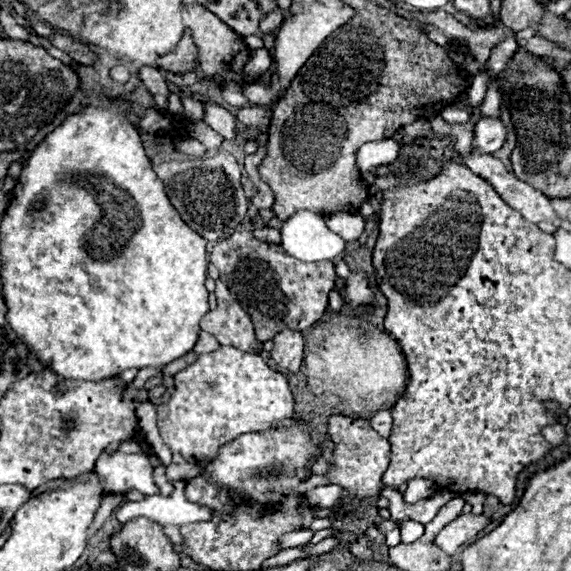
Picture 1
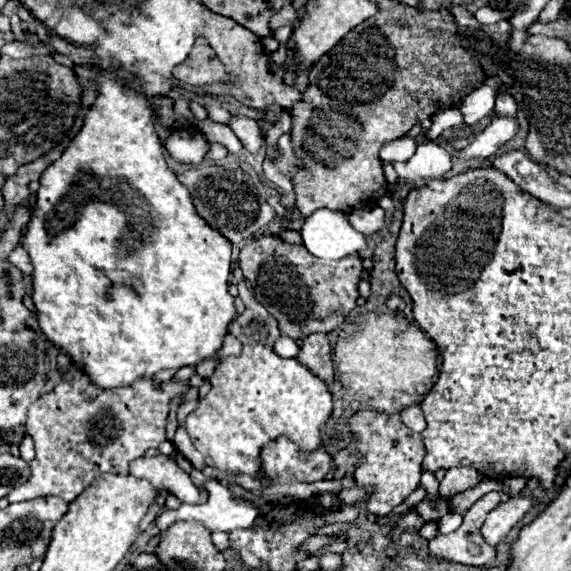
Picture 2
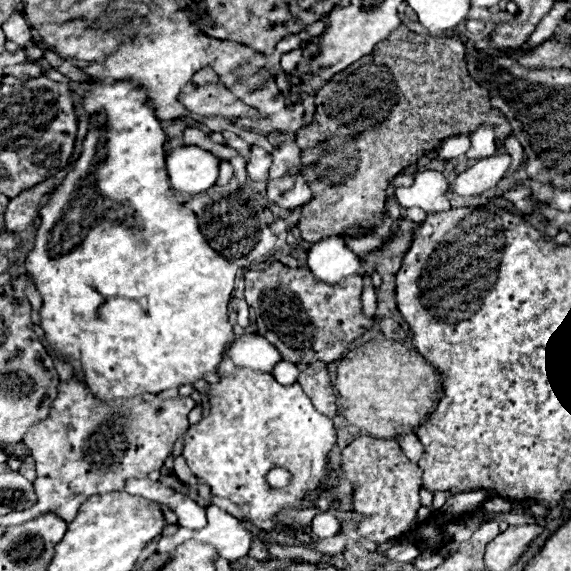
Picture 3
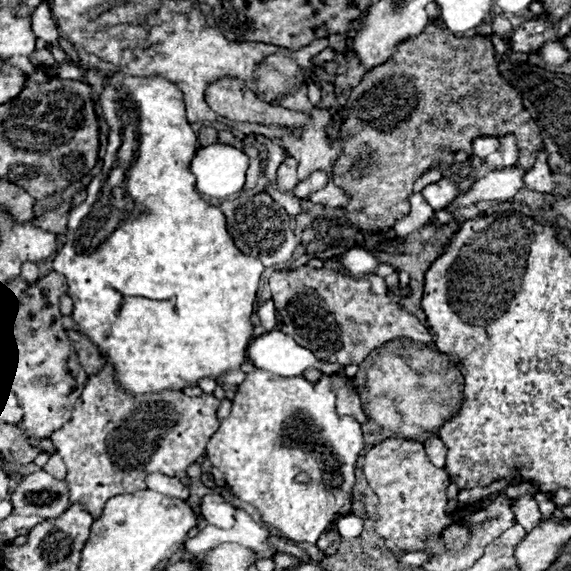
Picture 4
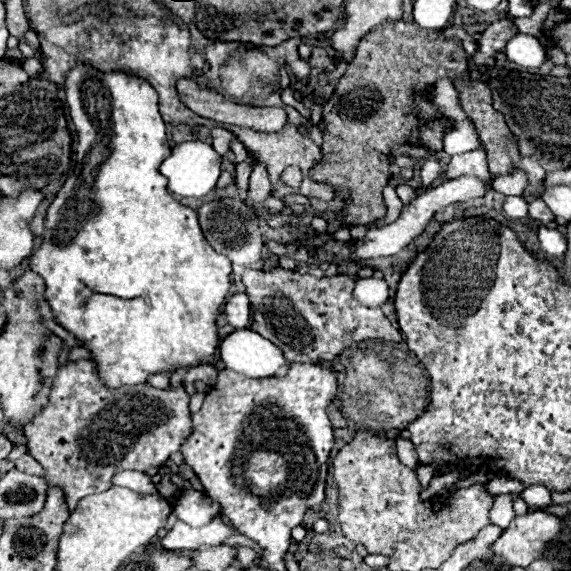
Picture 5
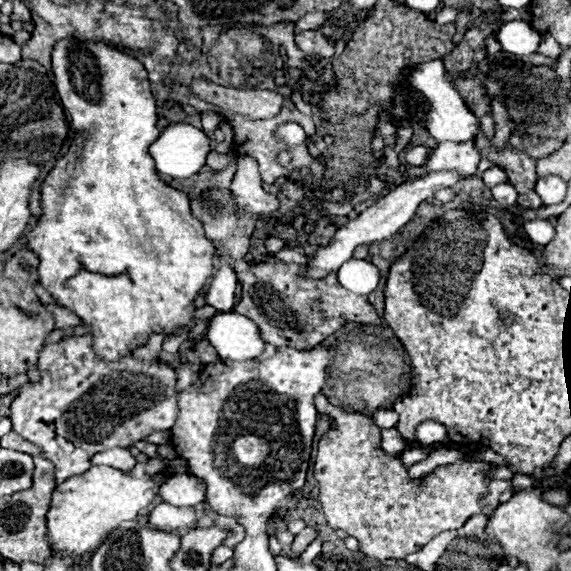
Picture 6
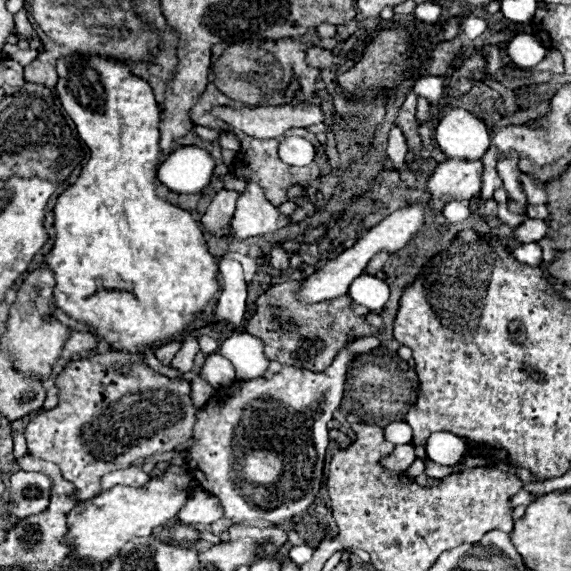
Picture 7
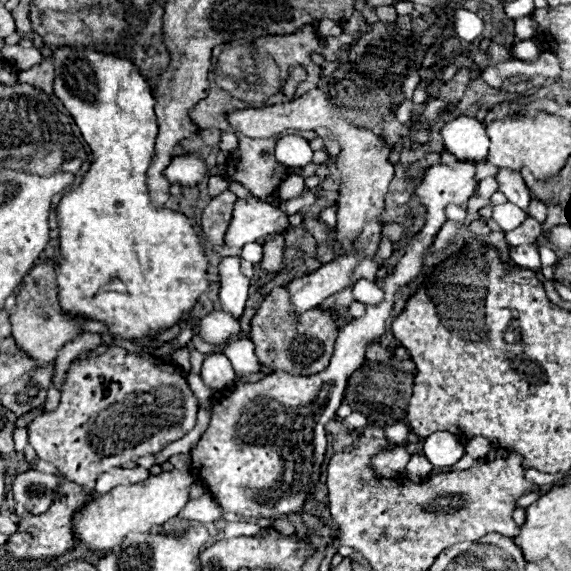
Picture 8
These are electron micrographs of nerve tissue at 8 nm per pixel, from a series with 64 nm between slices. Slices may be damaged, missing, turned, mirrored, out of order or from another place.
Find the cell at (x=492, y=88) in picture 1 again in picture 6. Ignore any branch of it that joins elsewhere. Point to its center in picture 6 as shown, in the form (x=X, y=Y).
(x=495, y=175)

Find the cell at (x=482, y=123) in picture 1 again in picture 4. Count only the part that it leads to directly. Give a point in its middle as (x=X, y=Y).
(x=502, y=184)

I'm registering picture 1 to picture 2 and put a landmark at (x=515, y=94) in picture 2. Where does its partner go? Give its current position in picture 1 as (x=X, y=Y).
(x=498, y=105)

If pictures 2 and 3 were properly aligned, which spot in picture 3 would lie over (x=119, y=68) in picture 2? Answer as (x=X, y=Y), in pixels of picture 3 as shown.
(x=125, y=91)

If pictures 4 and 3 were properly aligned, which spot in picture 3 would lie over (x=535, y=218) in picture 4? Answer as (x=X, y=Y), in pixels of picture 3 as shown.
(x=508, y=217)

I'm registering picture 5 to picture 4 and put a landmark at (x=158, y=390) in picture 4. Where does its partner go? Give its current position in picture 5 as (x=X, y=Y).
(x=131, y=389)

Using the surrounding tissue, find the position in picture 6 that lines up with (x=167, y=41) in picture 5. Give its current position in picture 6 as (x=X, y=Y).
(x=160, y=22)

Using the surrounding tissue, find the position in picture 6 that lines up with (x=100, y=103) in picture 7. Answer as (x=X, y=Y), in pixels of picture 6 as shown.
(x=92, y=82)

